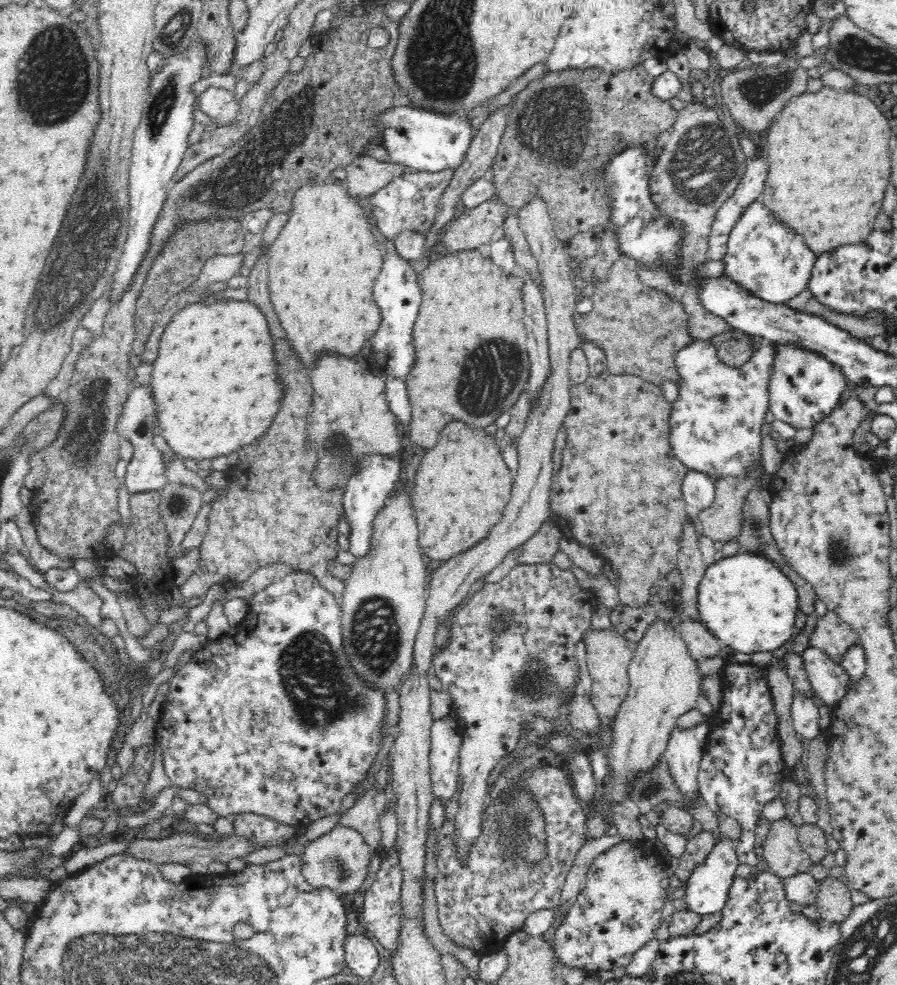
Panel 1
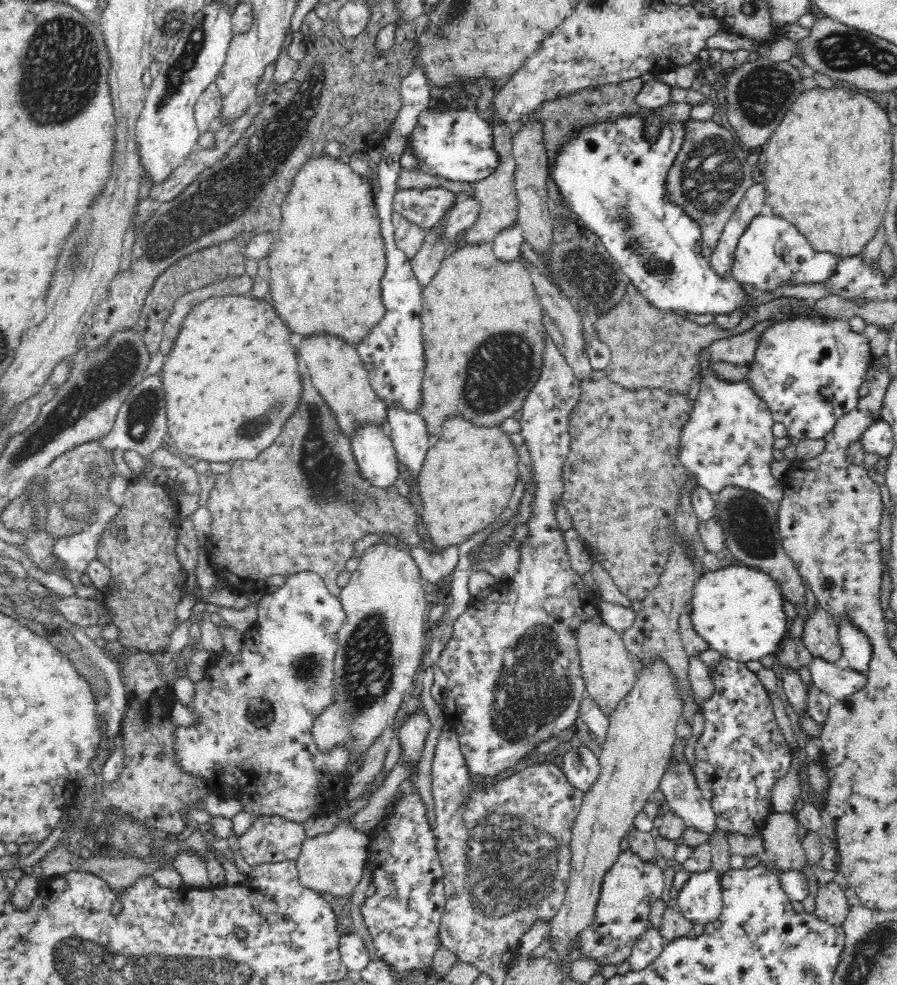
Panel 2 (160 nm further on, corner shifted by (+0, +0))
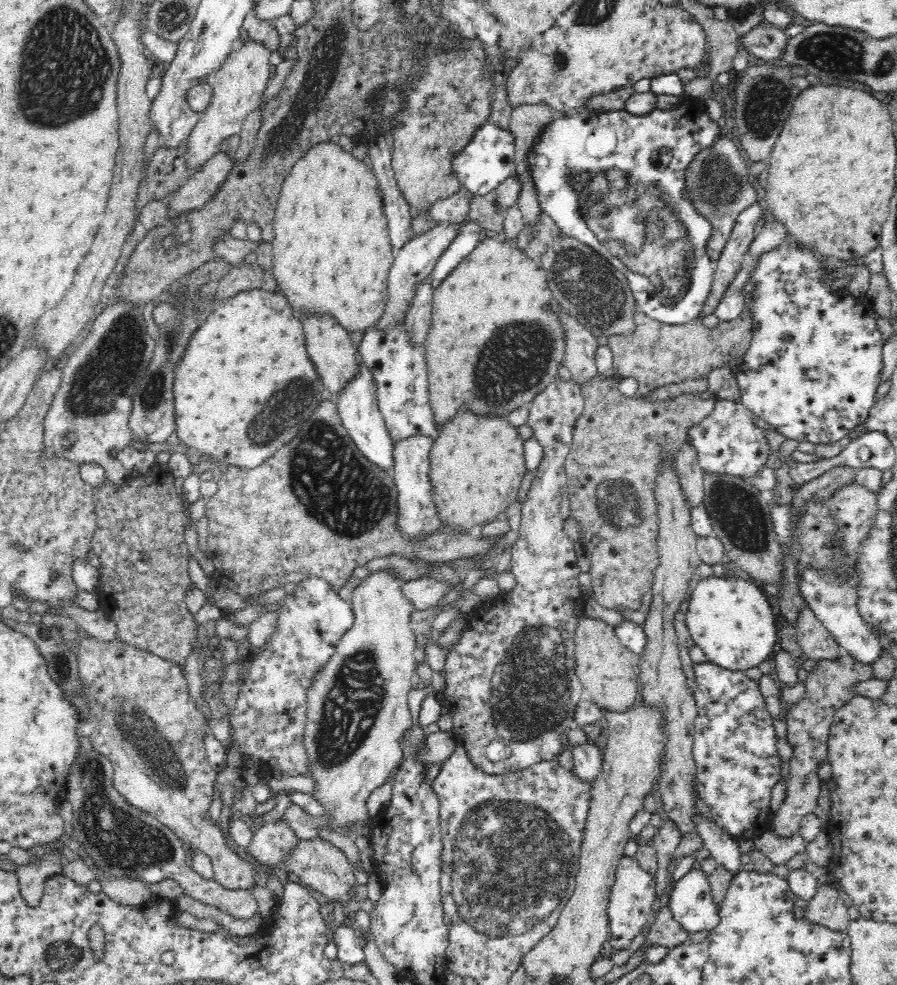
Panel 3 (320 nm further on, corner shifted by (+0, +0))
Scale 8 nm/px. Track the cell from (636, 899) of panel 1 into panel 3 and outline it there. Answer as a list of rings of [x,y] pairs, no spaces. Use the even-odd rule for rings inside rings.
[[[622,856],[616,868],[615,881],[610,889],[608,903],[609,937],[604,942],[603,954],[610,956],[615,950],[624,950],[630,946],[632,938],[642,933],[651,923],[657,908],[657,896],[654,889],[656,878],[646,872],[635,857]]]

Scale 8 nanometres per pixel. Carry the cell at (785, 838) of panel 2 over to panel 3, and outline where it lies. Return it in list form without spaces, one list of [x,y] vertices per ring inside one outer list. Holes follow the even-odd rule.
[[[843,653],[838,659],[818,661],[816,670],[812,670],[804,681],[804,697],[790,711],[786,712],[787,739],[794,752],[791,764],[786,769],[784,784],[787,798],[780,809],[772,813],[769,829],[780,839],[788,839],[799,833],[804,815],[815,813],[821,780],[817,774],[818,765],[826,761],[829,728],[833,721],[833,712],[848,699],[859,696],[853,690],[853,682],[874,677],[872,665],[858,663],[850,655]]]

